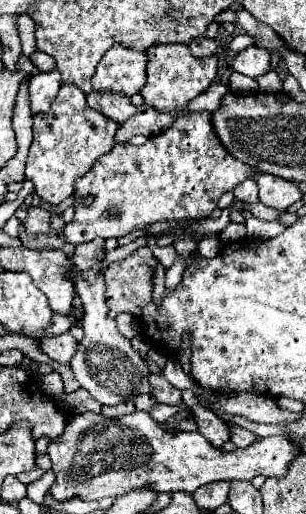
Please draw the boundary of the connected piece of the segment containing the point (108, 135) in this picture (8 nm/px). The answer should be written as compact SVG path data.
M64 84L46 114L34 116L34 140L26 158L26 178L34 182L36 194L48 204L58 206L62 200L74 194L74 184L82 178L90 166L106 152L114 148L114 134L118 124L102 116L86 104L86 96Z

